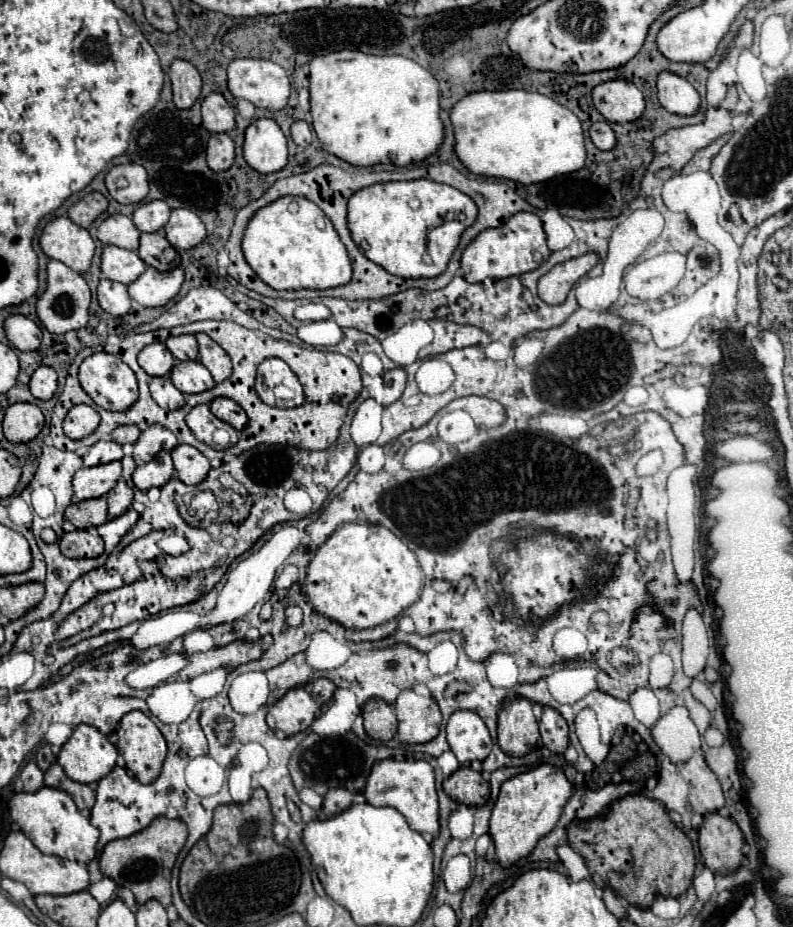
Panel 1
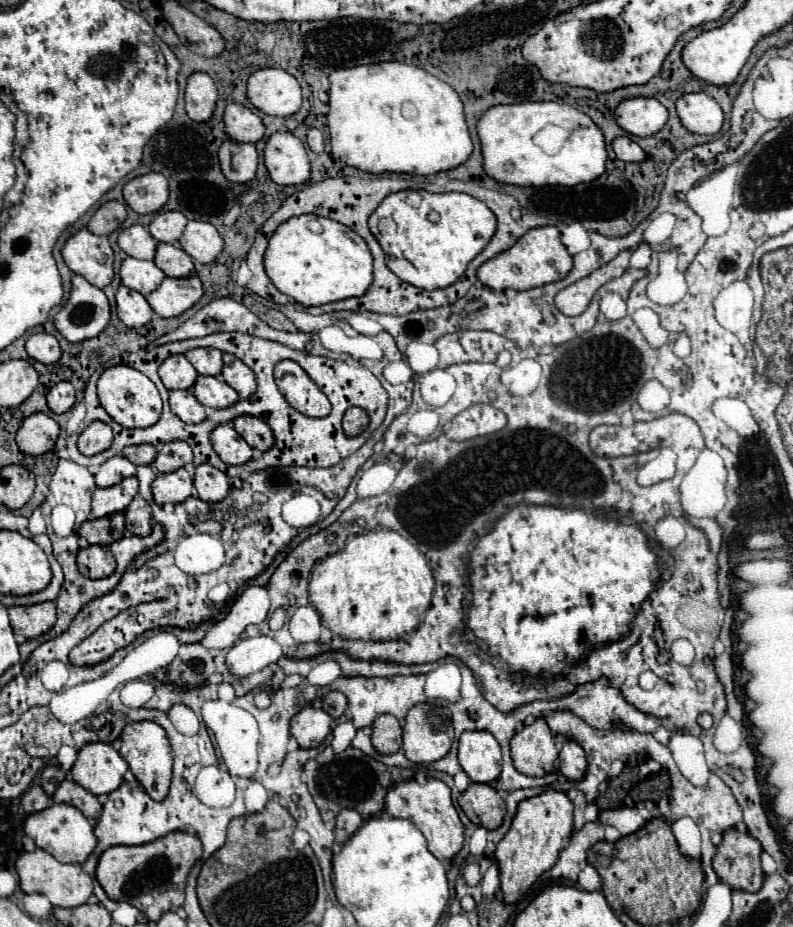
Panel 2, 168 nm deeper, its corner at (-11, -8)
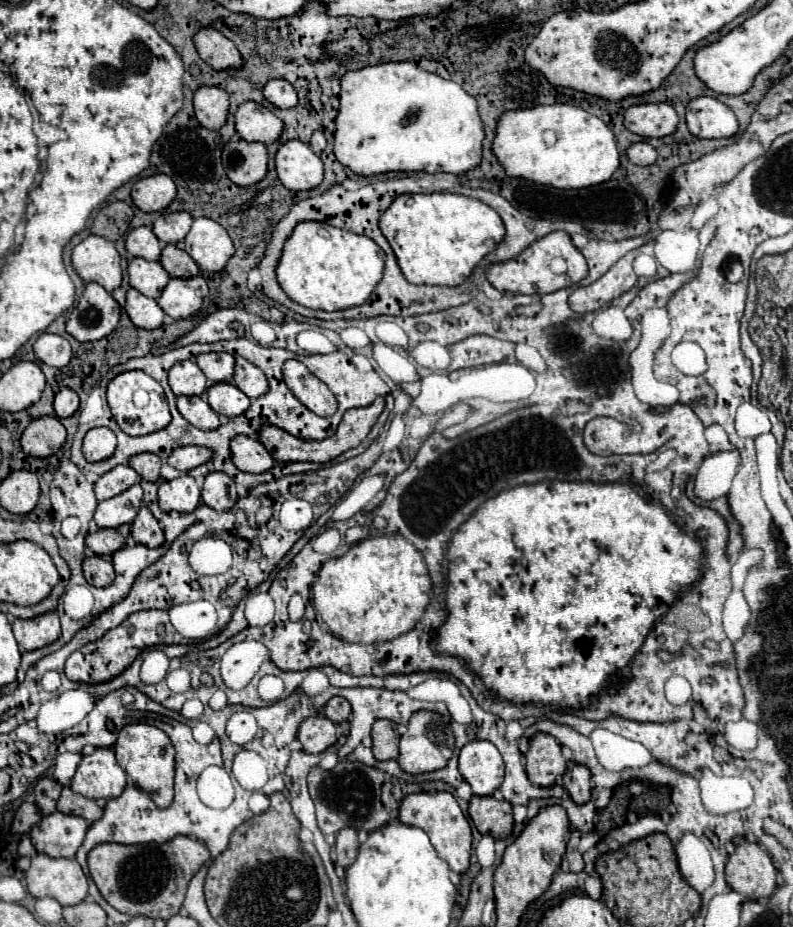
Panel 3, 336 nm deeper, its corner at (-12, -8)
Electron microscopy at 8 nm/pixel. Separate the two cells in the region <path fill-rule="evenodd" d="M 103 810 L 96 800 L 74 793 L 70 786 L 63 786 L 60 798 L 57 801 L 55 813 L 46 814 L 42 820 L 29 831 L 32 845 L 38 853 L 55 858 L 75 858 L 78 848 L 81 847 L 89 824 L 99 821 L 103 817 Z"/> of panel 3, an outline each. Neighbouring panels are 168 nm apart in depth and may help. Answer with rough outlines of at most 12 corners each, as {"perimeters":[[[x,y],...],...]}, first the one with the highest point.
{"perimeters":[[[63,786],[57,801],[60,813],[92,824],[103,817],[96,800]],[[46,814],[29,831],[38,853],[75,858],[89,822]]]}

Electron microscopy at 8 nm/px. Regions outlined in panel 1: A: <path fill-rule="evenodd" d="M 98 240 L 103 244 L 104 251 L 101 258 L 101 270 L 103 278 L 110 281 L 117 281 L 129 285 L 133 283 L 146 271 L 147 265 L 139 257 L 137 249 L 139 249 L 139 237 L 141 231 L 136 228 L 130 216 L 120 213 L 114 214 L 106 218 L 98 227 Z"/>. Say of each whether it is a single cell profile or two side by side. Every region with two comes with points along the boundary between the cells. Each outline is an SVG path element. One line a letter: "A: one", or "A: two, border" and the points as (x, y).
A: two, border (104, 247), (107, 244), (114, 244), (136, 251)

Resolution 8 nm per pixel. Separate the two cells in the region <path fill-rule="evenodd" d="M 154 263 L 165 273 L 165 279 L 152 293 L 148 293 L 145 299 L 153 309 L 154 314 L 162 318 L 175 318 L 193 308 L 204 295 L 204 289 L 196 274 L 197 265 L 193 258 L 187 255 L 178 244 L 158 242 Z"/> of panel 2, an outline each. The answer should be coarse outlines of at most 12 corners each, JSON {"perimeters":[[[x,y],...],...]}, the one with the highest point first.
{"perimeters":[[[158,242],[154,263],[166,277],[196,274],[178,244]],[[197,274],[165,276],[145,299],[156,316],[175,318],[204,295]]]}

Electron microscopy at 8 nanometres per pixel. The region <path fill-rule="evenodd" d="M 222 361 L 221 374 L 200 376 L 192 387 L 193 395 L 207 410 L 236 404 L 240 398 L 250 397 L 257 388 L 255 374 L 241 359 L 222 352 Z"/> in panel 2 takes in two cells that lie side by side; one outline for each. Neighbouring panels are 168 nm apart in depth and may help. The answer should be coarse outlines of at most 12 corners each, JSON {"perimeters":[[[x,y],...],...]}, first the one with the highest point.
{"perimeters":[[[222,352],[221,374],[240,398],[257,388],[241,359]],[[220,374],[198,377],[192,393],[207,410],[236,404]]]}

